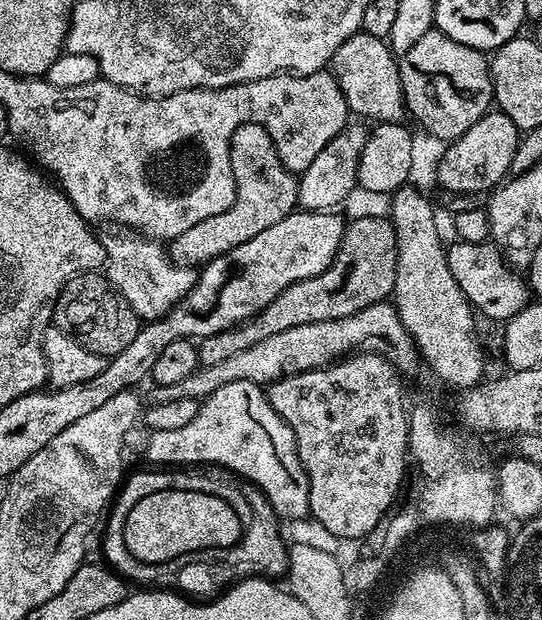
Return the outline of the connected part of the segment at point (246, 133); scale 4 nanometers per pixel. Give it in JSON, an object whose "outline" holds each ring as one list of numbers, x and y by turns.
{"outline":[[241,124,230,139,230,165,234,175,234,204,224,210,224,214,216,214,212,218,204,218,204,222,196,222,196,226,188,226,184,234,174,237,169,241,168,251,170,259,176,264,182,264,186,268,194,270,199,266,208,263,212,258,228,254,236,246,248,242,248,238,256,238,268,226,276,226,288,213,298,208,298,176,289,172,282,165,278,152,274,149,272,138,263,124]]}

